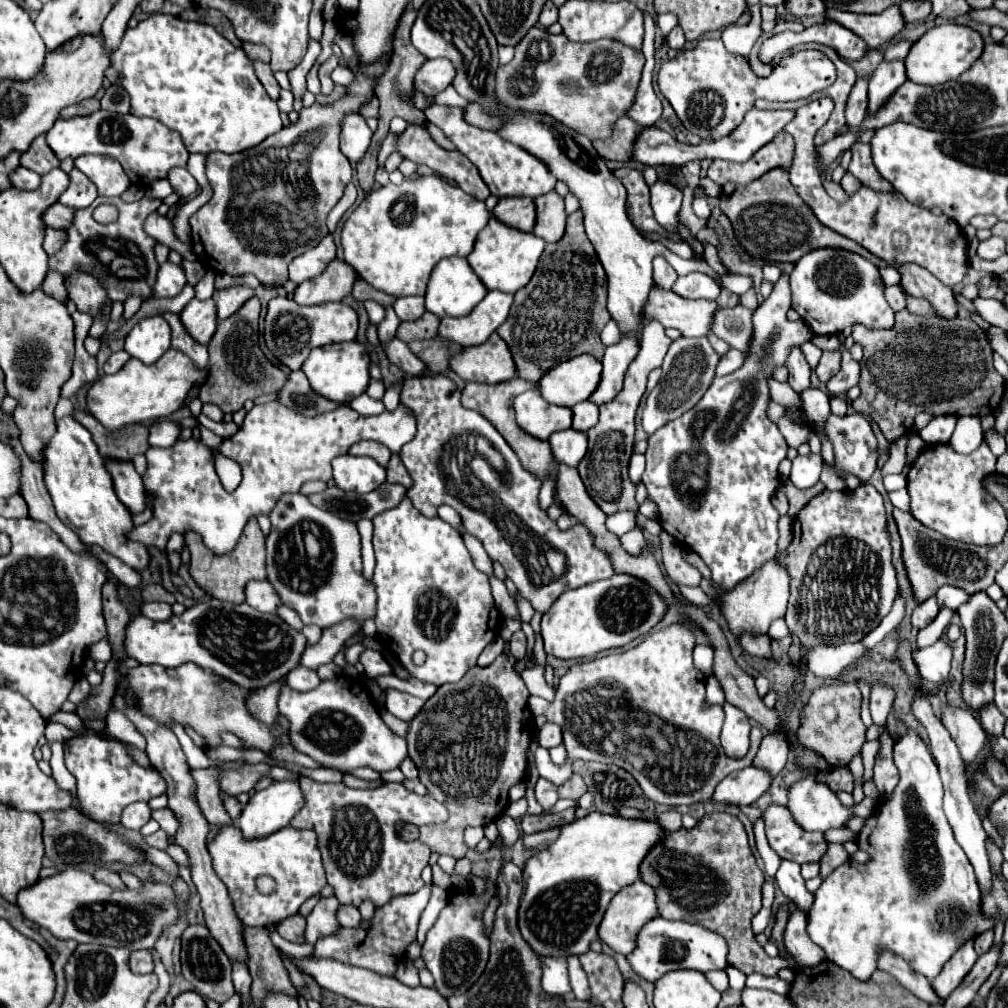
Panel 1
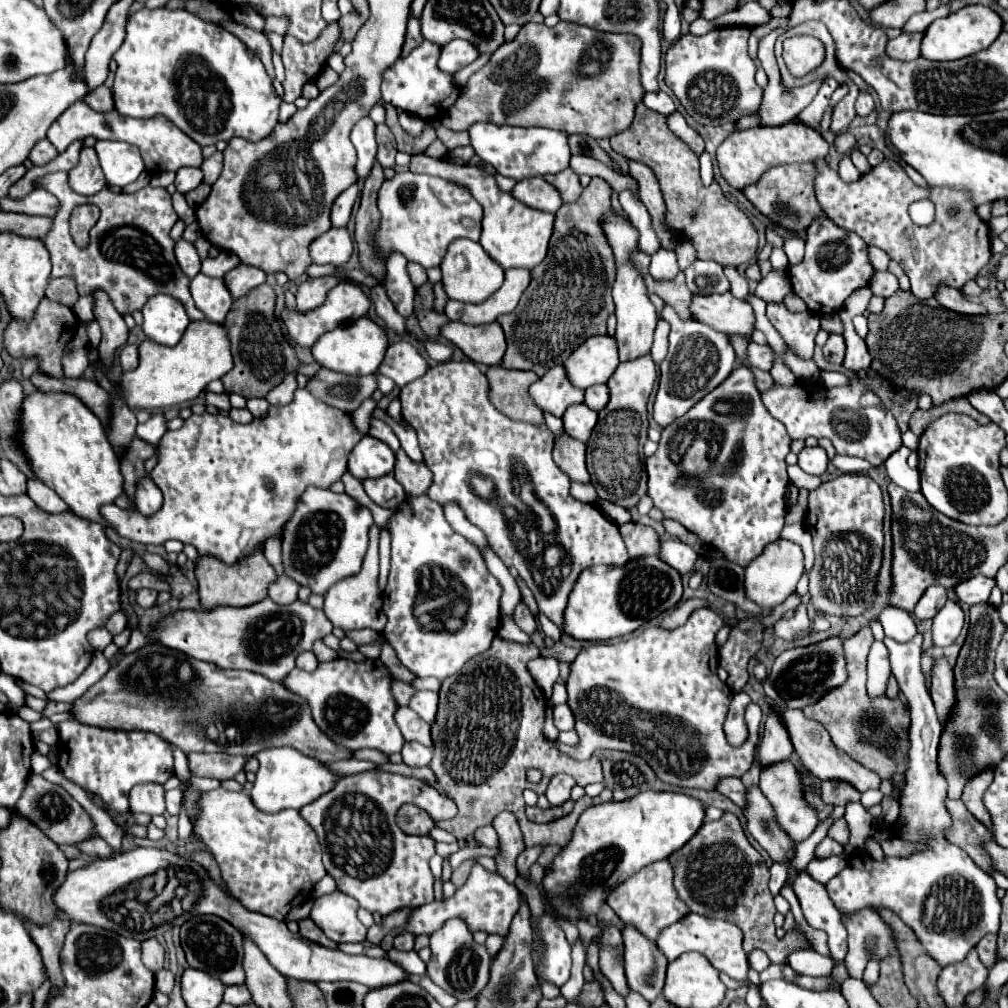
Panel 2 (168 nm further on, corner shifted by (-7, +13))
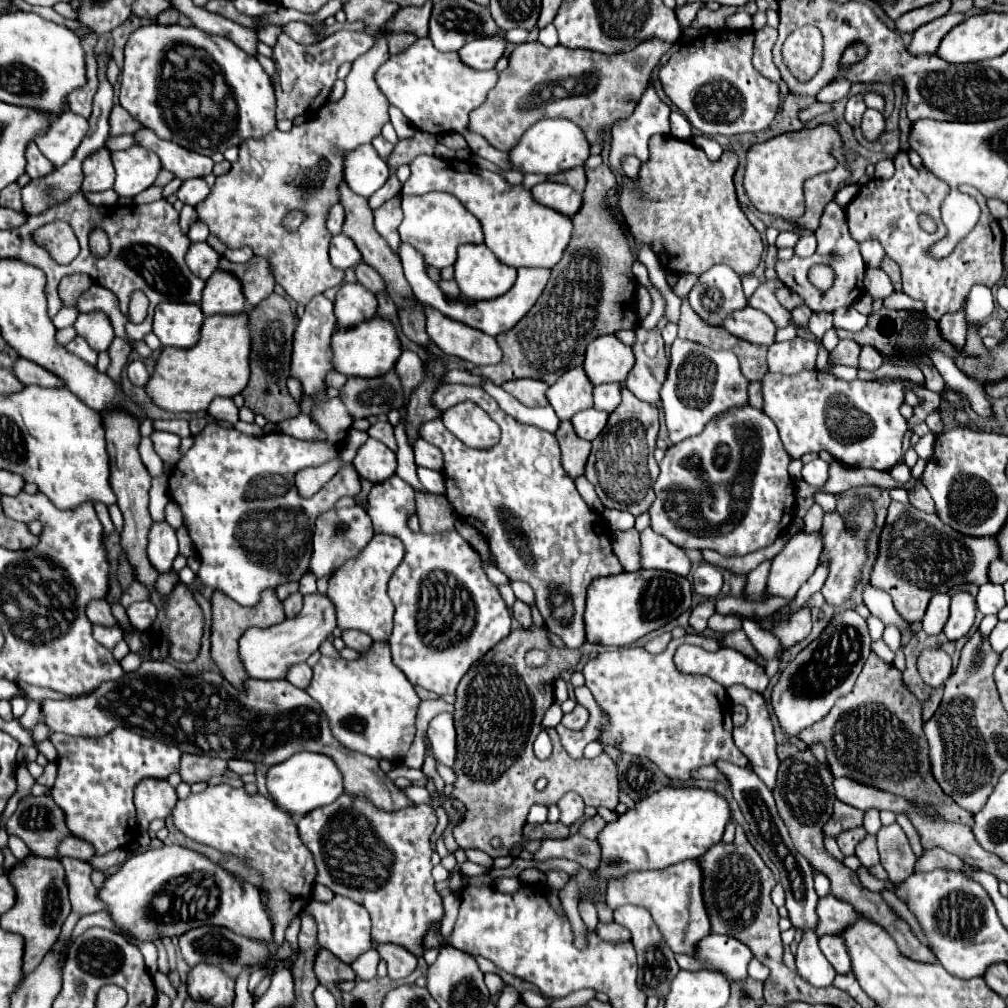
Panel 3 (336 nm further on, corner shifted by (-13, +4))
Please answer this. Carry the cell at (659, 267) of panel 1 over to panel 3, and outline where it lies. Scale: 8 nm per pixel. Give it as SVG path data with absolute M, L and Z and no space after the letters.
M625 157L623 159L623 169L625 173L629 175L629 179L639 179L639 167L641 167L641 161L637 157Z

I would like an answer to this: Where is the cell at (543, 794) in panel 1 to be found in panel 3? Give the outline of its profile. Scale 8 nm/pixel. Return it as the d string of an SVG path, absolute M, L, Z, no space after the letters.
M567 793L563 795L563 799L559 799L559 811L561 811L561 823L565 825L573 825L577 821L583 819L583 799L575 793Z

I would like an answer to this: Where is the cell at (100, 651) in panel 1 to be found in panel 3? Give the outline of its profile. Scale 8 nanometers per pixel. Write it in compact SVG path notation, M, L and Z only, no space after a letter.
M91 601L87 605L87 615L89 615L89 621L93 625L103 625L103 627L119 627L117 625L117 619L113 617L111 613L111 607L107 601Z

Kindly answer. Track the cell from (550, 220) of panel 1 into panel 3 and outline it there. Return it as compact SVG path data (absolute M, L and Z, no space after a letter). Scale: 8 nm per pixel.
M575 167L575 169L571 169L571 171L563 171L563 175L555 175L555 177L549 177L551 181L557 181L557 183L565 183L565 185L569 185L573 191L577 191L577 193L583 193L583 189L585 189L585 171L583 171L583 167Z

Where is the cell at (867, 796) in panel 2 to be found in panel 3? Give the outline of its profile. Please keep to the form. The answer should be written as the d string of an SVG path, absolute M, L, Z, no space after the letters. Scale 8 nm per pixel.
M877 809L865 811L863 827L865 827L867 833L873 833L873 835L881 829L881 819L879 819L879 811Z

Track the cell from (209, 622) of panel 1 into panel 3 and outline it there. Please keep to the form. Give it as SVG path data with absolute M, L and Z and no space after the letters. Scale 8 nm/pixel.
M313 593L303 599L303 609L295 617L283 619L281 623L265 629L259 627L247 629L239 639L239 659L243 663L247 677L267 679L267 681L285 679L289 667L297 663L305 663L319 649L319 645L333 633L335 627L337 627L335 607L331 607L327 595Z

